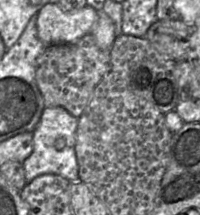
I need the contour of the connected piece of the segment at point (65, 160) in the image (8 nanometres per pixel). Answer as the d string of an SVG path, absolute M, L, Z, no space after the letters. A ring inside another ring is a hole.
M63 107L44 108L41 119L33 131L33 151L23 162L26 183L32 182L36 177L44 174L59 175L70 182L81 181L78 173L78 163L76 157L76 131L78 128L78 118L71 115ZM58 138L64 138L66 143L62 150L55 147Z

